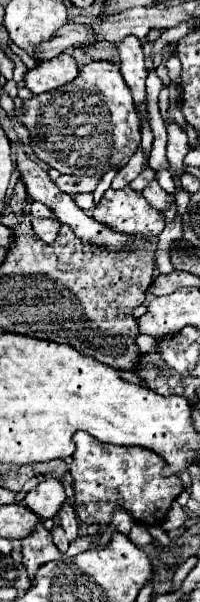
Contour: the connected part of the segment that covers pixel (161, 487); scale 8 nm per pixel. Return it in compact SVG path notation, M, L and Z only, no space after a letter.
M76 432L74 436L76 452L72 456L70 476L74 478L76 492L76 514L84 524L98 524L100 534L112 522L112 512L116 506L124 508L134 516L138 524L144 526L162 526L164 518L184 490L178 476L162 476L166 460L148 452L146 448L124 448L98 442L86 432Z

